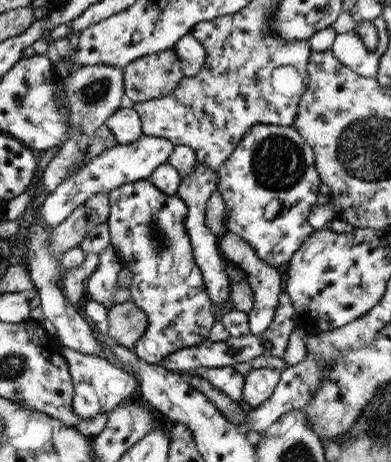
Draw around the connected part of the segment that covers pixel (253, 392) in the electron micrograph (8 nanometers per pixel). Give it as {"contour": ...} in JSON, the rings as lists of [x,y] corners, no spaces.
{"contour":[[[273,367],[252,368],[244,374],[242,384],[242,403],[253,408],[266,401],[280,379],[280,370]]]}

